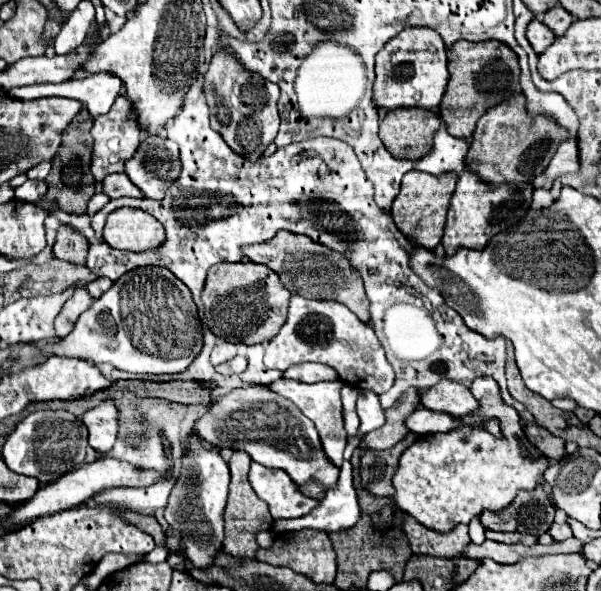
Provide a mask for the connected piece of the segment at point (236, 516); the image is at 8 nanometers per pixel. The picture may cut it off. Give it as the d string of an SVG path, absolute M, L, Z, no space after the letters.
M234 452L230 458L230 494L228 494L228 506L224 512L224 522L226 522L226 538L224 538L224 552L234 556L234 558L254 558L256 550L260 548L256 542L256 534L260 530L270 530L274 520L268 512L268 506L264 500L252 492L252 486L248 484L248 468L250 468L250 458L246 452Z

